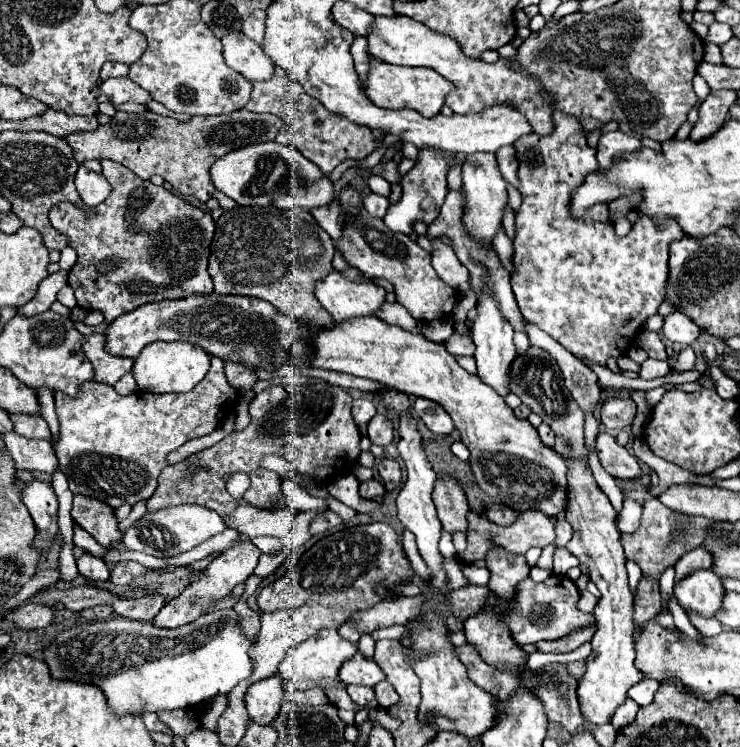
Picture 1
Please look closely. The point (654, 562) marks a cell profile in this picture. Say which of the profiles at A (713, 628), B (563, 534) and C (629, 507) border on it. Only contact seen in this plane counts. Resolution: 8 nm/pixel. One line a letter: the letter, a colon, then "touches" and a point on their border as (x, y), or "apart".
A: apart
B: apart
C: touches (639, 525)

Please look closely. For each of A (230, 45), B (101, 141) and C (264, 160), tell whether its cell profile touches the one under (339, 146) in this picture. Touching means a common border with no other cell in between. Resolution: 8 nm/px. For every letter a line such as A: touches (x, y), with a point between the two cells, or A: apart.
A: touches (267, 79)
B: touches (261, 112)
C: touches (304, 156)

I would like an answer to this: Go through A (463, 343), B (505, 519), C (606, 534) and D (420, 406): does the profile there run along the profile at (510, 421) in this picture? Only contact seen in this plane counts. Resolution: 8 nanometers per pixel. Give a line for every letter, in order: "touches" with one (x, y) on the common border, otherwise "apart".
A: touches (448, 351)
B: touches (505, 505)
C: touches (568, 487)
D: touches (442, 407)

